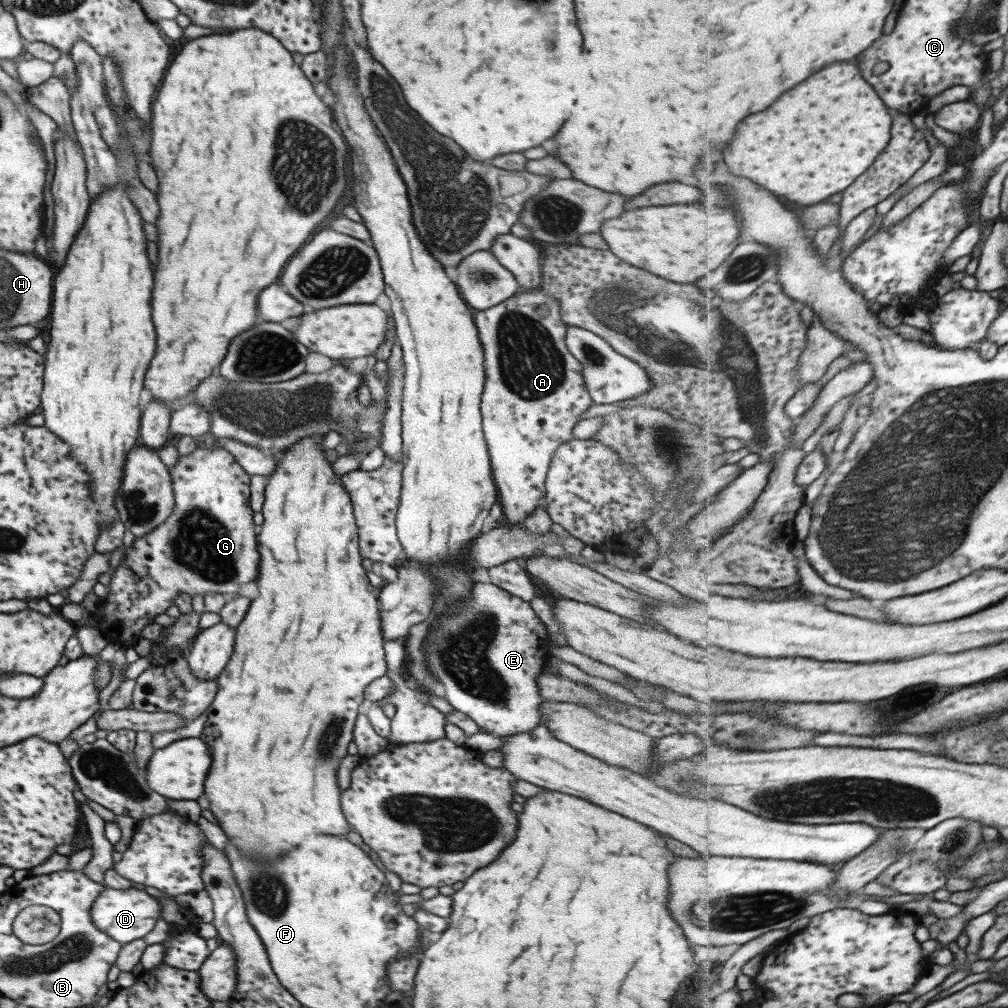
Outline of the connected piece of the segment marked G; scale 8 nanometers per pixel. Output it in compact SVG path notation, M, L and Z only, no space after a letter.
M217 443L212 450L207 449L202 444L188 455L180 455L178 462L174 465L174 468L169 468L170 475L172 476L172 491L174 491L174 509L170 513L170 516L158 526L158 528L152 530L150 534L144 534L142 538L135 538L132 547L125 548L125 554L120 564L115 568L115 572L112 575L109 591L110 594L103 599L96 611L92 612L92 617L96 621L95 628L98 629L103 636L110 642L131 642L135 643L142 634L142 631L150 623L154 622L154 618L159 614L164 614L168 608L174 605L174 599L180 595L180 592L186 592L186 595L190 595L193 598L196 595L208 594L208 592L217 592L218 594L228 594L229 592L239 592L241 586L246 582L256 581L260 564L260 553L258 552L258 527L254 525L253 510L250 507L250 486L251 476L248 475L238 462L234 458L233 454L230 454L221 443Z

